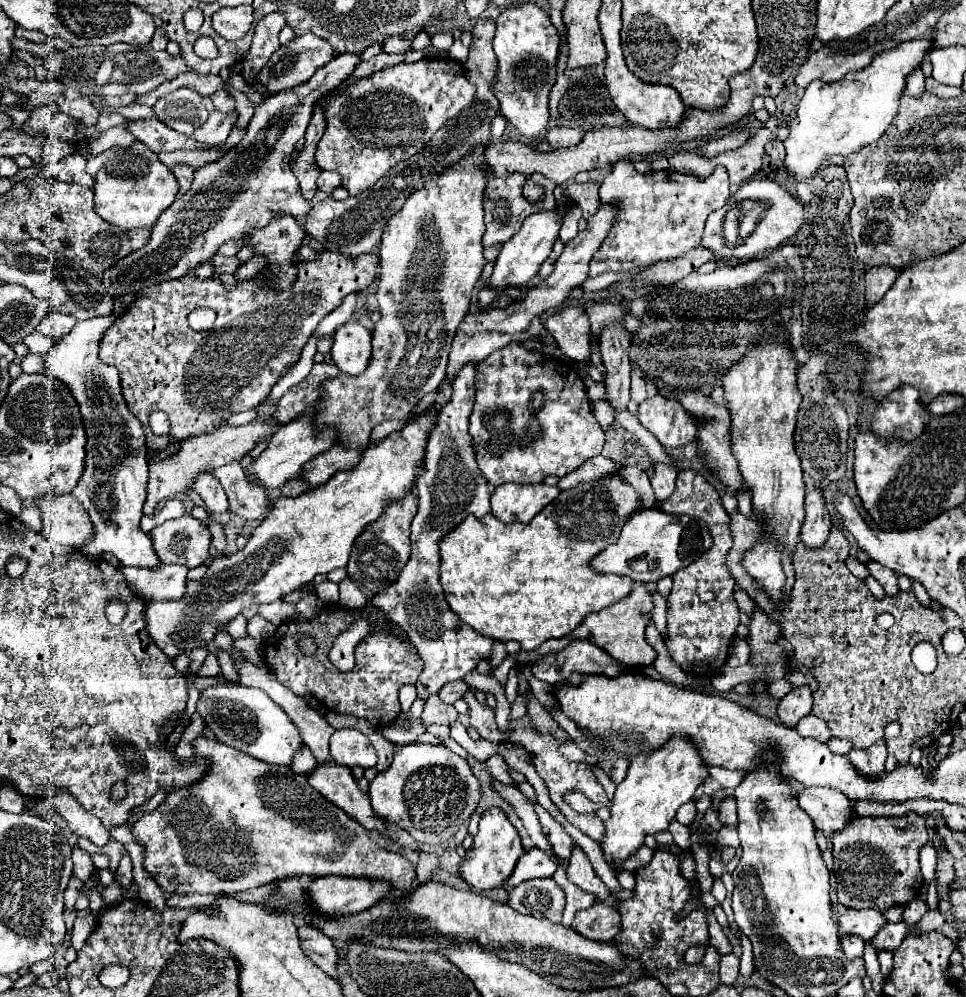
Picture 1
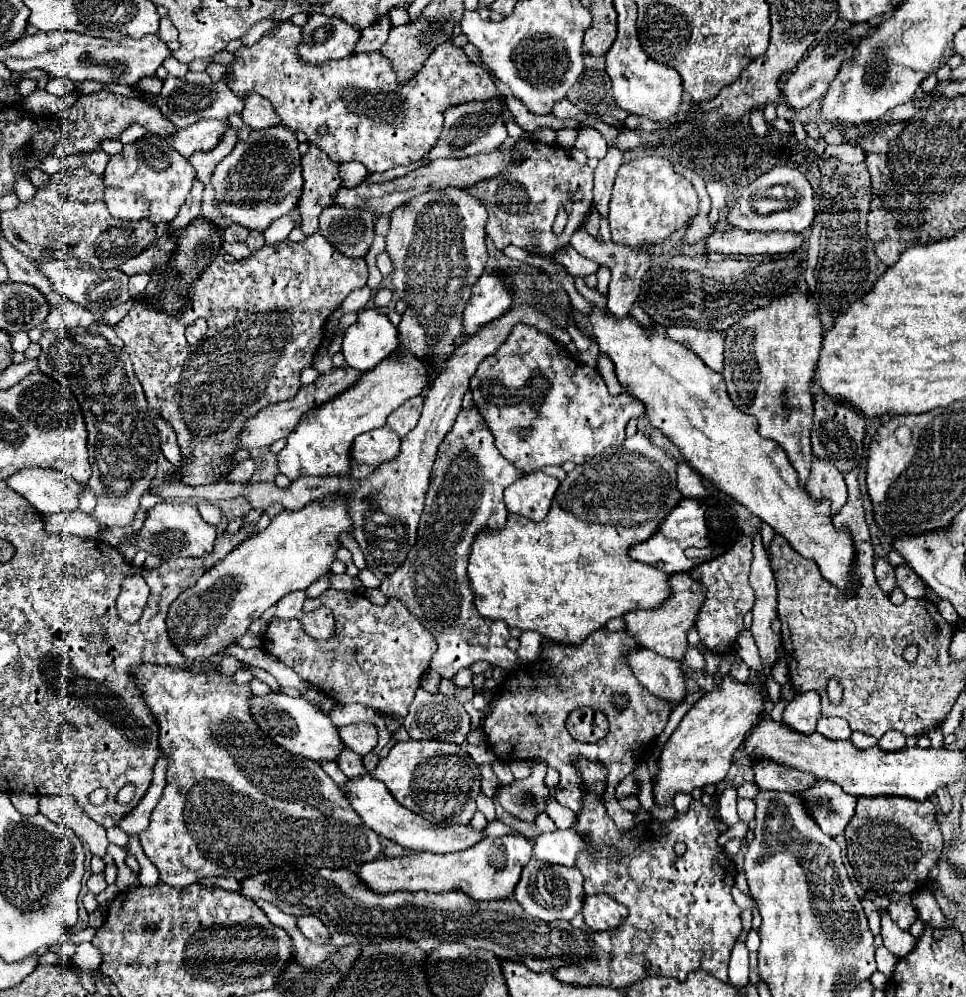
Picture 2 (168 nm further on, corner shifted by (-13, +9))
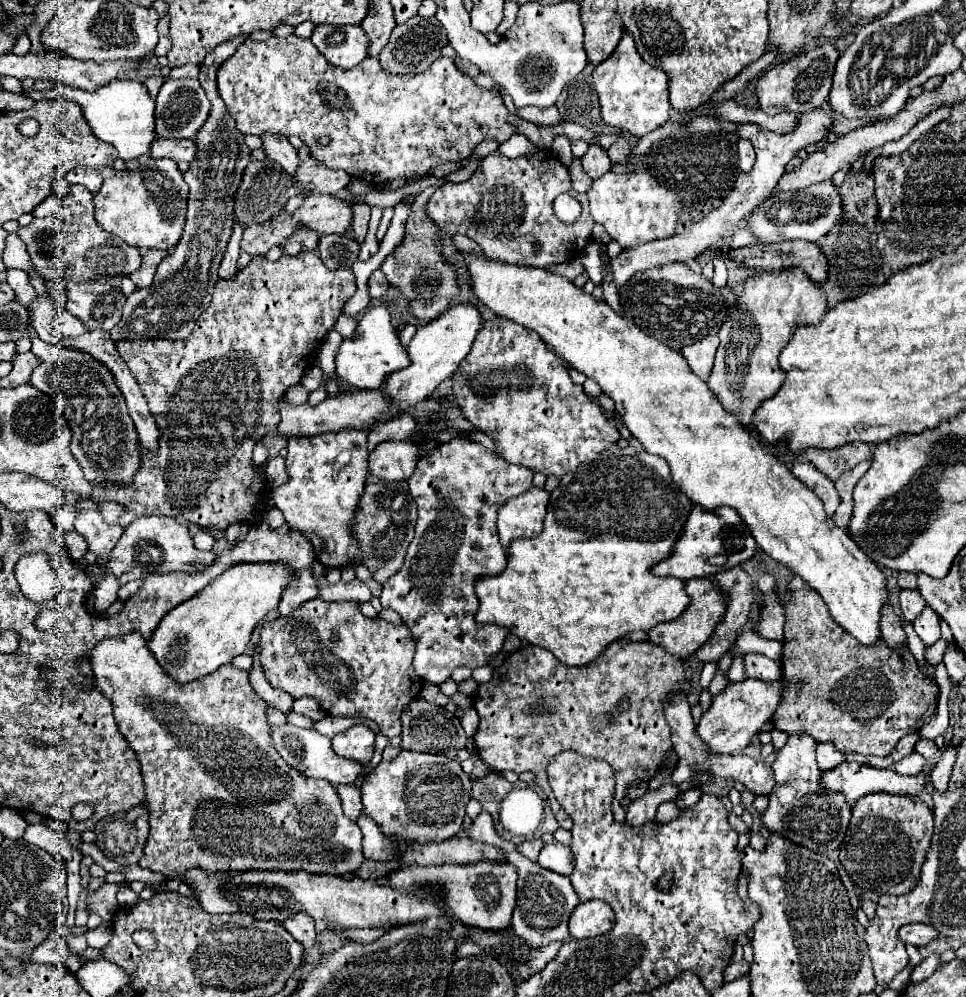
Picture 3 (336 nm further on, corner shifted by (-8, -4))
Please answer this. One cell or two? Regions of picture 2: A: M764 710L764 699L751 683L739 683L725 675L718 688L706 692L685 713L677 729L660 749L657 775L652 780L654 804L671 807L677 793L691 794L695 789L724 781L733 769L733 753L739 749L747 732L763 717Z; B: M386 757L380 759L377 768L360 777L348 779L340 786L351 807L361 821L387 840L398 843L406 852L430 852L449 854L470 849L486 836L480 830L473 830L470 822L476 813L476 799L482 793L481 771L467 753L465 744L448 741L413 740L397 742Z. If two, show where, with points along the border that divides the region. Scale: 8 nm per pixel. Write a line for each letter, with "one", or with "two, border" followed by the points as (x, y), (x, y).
A: one
B: two, border (369, 774), (379, 779), (398, 803), (416, 812), (433, 824), (469, 824)

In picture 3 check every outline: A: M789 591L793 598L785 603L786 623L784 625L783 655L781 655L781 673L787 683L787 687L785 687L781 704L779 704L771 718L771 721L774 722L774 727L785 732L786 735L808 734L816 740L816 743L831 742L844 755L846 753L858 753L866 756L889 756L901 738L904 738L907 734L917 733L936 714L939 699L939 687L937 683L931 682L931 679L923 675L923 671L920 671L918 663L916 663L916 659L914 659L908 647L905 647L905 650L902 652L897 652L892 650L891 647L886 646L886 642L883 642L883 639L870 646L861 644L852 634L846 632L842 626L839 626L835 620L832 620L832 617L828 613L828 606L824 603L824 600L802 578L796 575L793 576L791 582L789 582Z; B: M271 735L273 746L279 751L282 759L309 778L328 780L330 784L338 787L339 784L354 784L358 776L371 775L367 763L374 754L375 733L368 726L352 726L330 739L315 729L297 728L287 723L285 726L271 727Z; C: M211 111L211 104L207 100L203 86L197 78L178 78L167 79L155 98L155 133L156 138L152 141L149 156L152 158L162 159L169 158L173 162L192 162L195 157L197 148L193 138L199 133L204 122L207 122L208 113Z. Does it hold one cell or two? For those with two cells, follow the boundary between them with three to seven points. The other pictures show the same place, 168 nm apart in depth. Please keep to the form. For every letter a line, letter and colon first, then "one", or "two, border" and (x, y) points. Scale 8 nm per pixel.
A: one
B: two, border (331, 739), (330, 747), (335, 753), (345, 758), (366, 763)
C: two, border (156, 136), (174, 137), (192, 139)

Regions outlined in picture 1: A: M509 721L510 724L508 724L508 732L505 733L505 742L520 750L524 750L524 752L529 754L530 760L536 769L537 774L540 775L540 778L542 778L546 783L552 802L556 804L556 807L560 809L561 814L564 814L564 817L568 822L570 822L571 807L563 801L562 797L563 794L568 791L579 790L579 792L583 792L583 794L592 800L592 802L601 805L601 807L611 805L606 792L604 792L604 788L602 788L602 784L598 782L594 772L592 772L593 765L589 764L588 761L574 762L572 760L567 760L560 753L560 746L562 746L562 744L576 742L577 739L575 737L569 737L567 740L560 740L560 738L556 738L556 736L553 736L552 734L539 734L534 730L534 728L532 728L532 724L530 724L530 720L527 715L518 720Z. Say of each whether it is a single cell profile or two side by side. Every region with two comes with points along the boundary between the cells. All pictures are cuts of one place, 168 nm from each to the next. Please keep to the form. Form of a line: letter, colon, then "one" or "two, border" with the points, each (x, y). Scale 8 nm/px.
A: one

